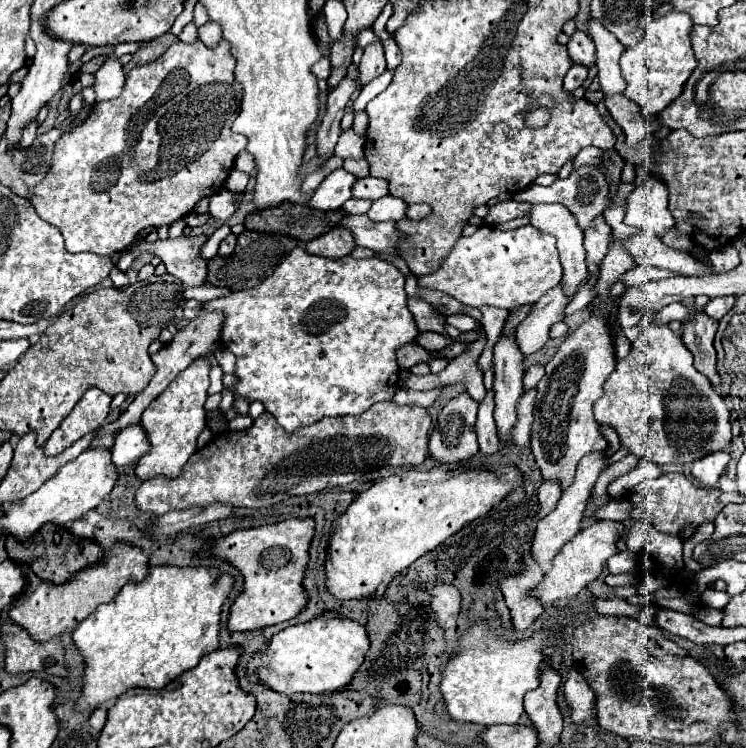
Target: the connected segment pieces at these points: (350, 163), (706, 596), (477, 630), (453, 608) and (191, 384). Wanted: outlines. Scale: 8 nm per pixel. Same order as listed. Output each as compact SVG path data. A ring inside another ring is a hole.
M364 158L360 160L345 159L343 168L353 174L357 179L370 175L369 165Z
M704 590L702 592L702 602L710 608L718 608L722 610L728 604L728 594L726 592L718 592L718 590Z
M486 620L474 622L458 640L462 652L448 660L442 670L440 692L446 710L454 722L470 724L516 724L524 714L522 698L528 690L538 688L538 672L546 660L542 648L546 646L546 630L540 630L528 640L508 642L498 638Z
M444 584L444 586L436 586L432 590L432 610L434 610L434 618L438 622L438 626L446 626L446 620L454 614L460 612L460 594L456 592L454 586Z
M204 358L194 360L186 370L178 374L178 378L144 410L140 426L146 432L150 442L150 450L138 458L134 464L134 472L140 482L150 478L178 478L182 474L184 464L196 452L196 438L206 426L206 410L204 402L208 398L208 372L210 364Z

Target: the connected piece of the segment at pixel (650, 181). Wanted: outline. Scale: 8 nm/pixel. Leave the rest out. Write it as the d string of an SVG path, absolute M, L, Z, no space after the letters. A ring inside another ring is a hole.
M636 174L634 192L626 202L624 224L640 228L642 232L654 232L660 238L674 228L674 218L668 210L668 192L654 174Z

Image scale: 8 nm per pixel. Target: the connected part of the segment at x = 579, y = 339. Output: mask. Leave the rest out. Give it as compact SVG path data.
M594 312L560 344L554 358L546 364L546 374L538 382L530 448L544 480L556 480L562 490L572 484L582 456L606 448L592 406L604 394L604 382L614 368L614 336L608 318L602 312Z

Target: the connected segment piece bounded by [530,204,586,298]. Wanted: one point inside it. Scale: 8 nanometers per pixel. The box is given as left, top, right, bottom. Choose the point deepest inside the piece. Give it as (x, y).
(552, 218)

